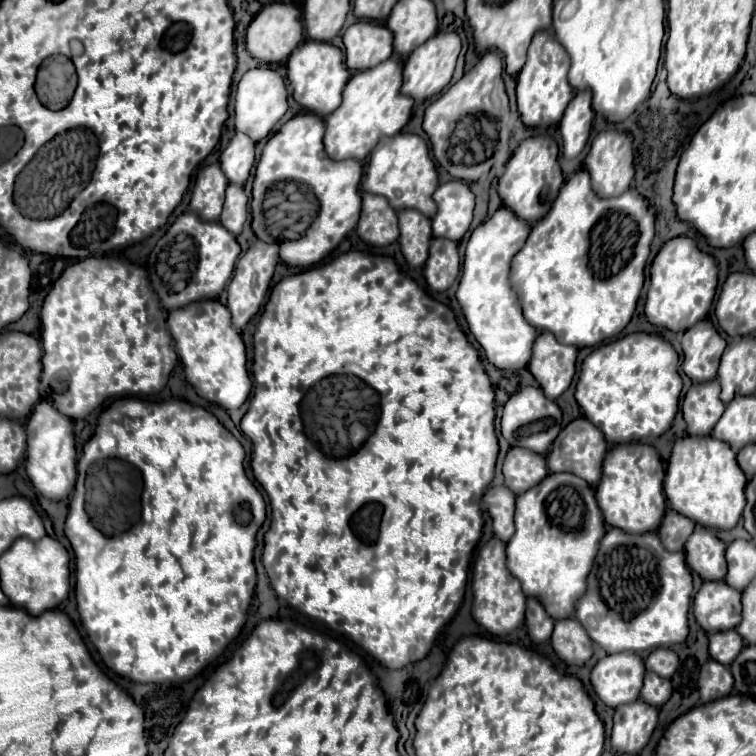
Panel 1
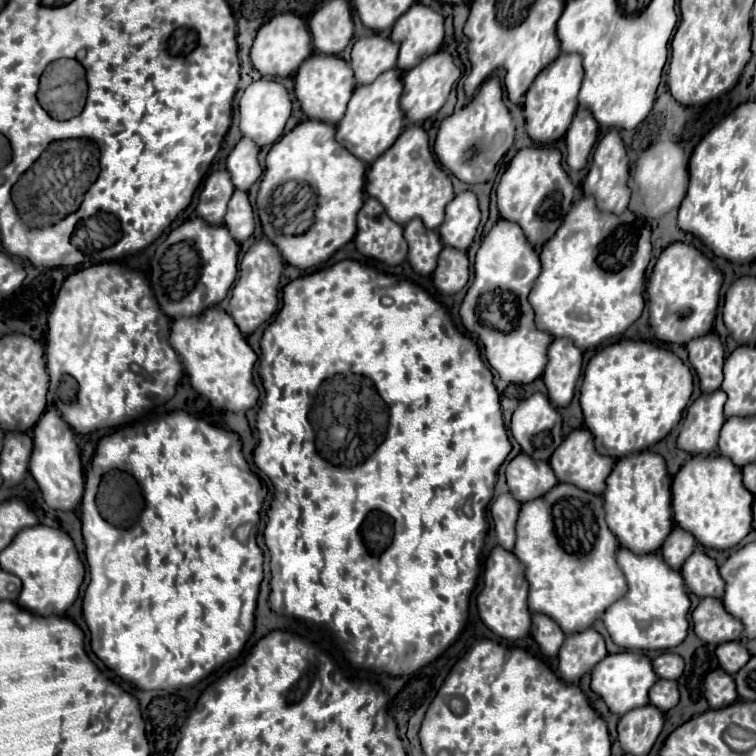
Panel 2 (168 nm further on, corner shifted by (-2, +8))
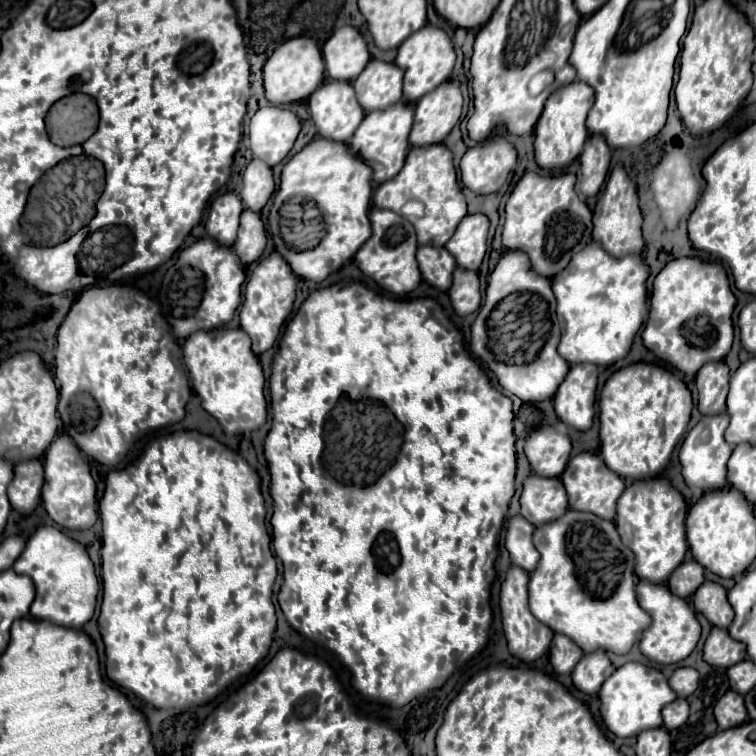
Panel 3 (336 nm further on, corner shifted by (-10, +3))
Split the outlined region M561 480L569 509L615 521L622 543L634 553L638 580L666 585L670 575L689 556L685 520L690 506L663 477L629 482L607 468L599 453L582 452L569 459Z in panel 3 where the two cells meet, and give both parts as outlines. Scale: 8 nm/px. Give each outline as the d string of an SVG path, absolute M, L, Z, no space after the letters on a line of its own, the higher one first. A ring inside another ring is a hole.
M582 452L571 457L566 470L563 470L561 480L566 489L569 509L586 511L608 521L615 521L618 499L629 482L607 468L599 453L593 452Z
M661 476L628 482L618 499L615 525L624 546L634 553L638 580L666 585L674 570L687 559L685 520L689 507L680 492Z

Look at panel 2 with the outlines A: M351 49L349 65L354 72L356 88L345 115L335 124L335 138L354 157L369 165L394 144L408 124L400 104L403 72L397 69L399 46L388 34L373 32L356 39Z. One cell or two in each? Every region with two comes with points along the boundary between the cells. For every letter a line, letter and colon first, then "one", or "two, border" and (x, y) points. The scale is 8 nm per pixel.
A: two, border (396, 68), (388, 68), (369, 83), (356, 87)

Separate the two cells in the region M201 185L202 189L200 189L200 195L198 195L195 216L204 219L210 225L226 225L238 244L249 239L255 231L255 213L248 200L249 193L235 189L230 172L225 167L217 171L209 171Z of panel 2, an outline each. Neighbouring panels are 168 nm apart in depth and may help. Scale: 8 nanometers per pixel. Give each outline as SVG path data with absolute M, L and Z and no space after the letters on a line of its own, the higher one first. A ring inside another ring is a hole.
M225 167L209 171L201 185L195 216L210 225L223 225L227 203L235 191L230 172Z
M235 189L227 203L224 225L230 230L232 237L238 244L249 239L255 231L255 213L248 200L248 192Z

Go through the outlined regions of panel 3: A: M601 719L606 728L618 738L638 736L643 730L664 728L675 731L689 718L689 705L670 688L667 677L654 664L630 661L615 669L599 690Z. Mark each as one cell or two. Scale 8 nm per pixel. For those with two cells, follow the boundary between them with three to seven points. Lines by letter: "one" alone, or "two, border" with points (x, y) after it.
A: two, border (678, 698), (661, 710), (663, 727)

